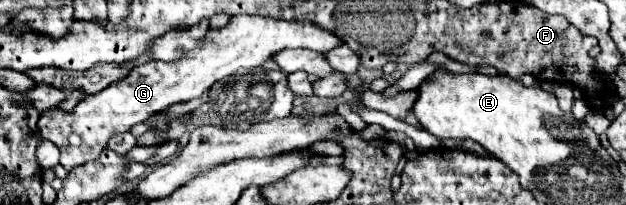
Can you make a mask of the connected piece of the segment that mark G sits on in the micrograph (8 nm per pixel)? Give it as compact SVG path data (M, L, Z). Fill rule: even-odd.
M233 16L229 24L221 30L209 30L205 44L199 50L193 50L187 58L179 62L147 62L133 68L123 80L113 82L109 88L85 96L71 112L47 110L39 116L37 128L39 134L53 142L61 150L61 166L73 170L89 160L97 160L101 150L107 148L107 142L115 134L129 132L131 126L145 122L153 114L165 110L175 102L185 102L201 98L211 90L211 86L241 68L251 70L261 66L271 54L283 48L309 48L315 52L327 52L339 46L341 40L311 22L287 22L265 16Z

